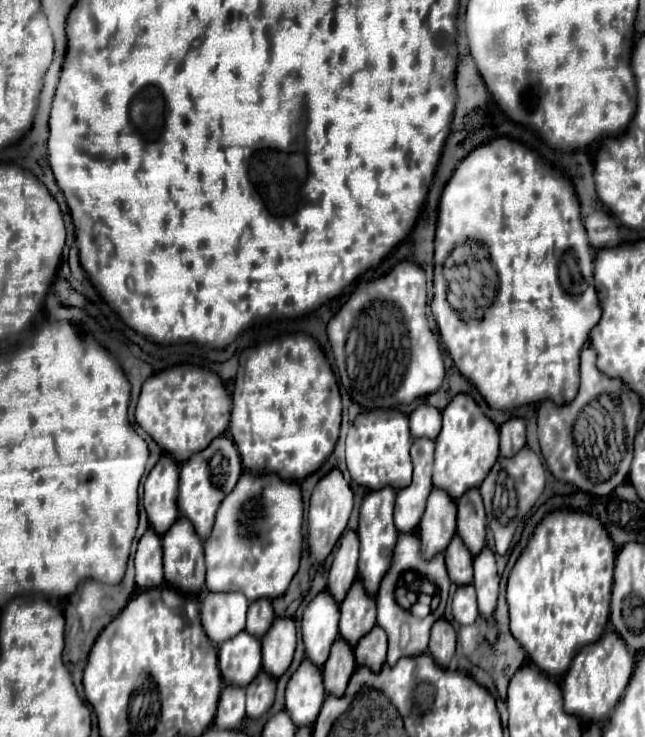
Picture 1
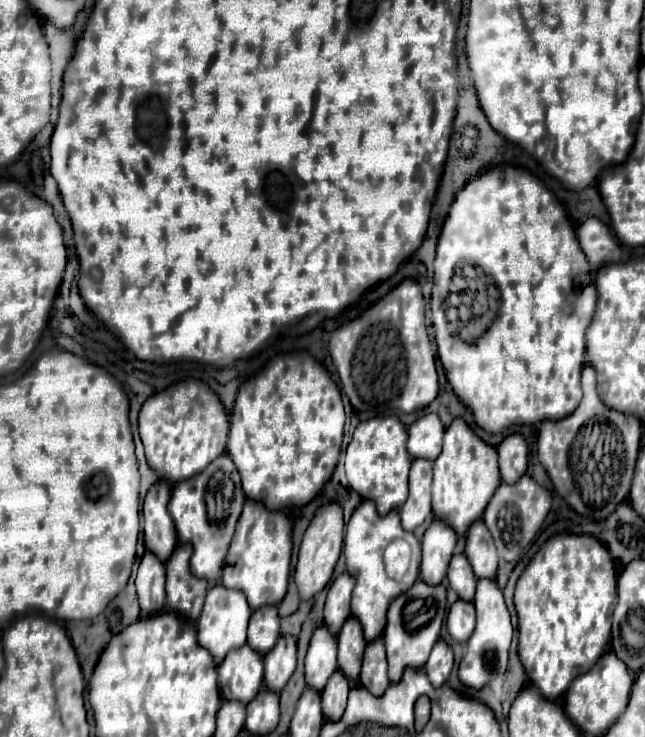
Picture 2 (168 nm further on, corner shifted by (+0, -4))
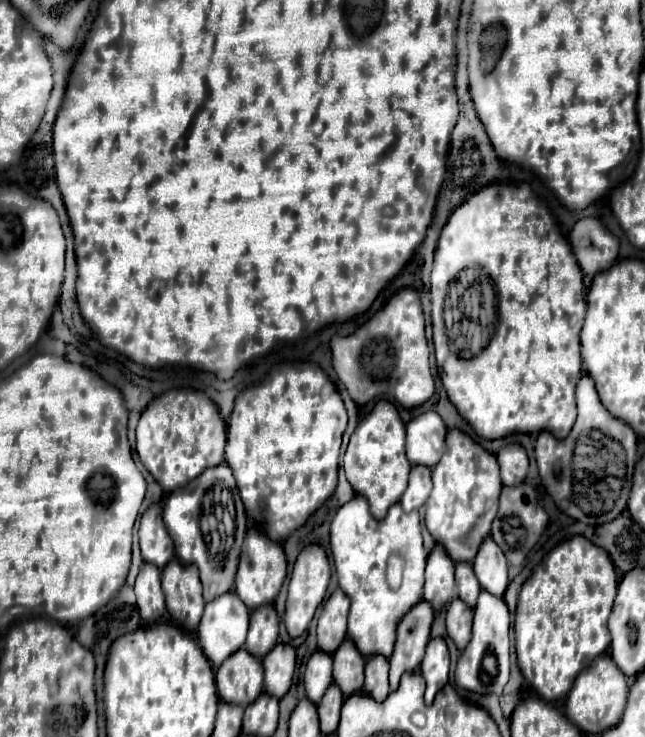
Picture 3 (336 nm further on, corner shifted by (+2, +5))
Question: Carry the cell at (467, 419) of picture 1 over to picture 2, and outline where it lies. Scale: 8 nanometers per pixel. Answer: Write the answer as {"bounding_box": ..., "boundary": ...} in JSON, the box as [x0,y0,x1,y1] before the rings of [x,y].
{"bounding_box":[433,418,501,538],"boundary":[[[455,418],[453,424],[445,430],[443,452],[433,464],[433,514],[455,530],[457,536],[465,538],[469,526],[483,518],[483,512],[493,498],[497,486],[501,484],[497,450],[479,440],[473,430],[461,420]]]}

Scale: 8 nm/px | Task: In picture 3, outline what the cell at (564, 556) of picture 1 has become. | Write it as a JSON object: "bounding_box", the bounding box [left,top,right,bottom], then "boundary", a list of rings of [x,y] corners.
{"bounding_box":[515,535,617,701],"boundary":[[[573,535],[559,545],[555,545],[543,561],[533,569],[531,577],[523,583],[519,593],[517,617],[515,617],[515,643],[517,643],[517,661],[523,677],[531,683],[531,687],[545,701],[557,701],[563,695],[567,697],[579,669],[597,655],[605,653],[611,637],[607,629],[607,617],[613,607],[613,599],[617,593],[617,573],[611,565],[611,557],[607,557],[605,549],[599,549],[583,535]]]}

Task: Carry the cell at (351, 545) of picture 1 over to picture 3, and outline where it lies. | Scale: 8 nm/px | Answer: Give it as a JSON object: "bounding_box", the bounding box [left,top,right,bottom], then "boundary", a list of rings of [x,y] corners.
{"bounding_box":[317,589,349,653],"boundary":[[[335,589],[331,597],[325,601],[319,625],[317,625],[317,639],[319,649],[333,653],[347,635],[347,613],[349,613],[349,597]]]}

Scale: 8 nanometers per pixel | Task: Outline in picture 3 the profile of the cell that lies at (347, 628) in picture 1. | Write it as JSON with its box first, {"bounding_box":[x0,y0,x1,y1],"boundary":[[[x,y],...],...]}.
{"bounding_box":[333,639,365,697],"boundary":[[[345,639],[333,653],[333,681],[341,687],[345,697],[363,689],[363,667],[365,657],[351,639]]]}

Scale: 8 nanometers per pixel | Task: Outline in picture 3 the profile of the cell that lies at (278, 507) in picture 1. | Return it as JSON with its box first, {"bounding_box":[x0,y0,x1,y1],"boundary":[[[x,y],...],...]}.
{"bounding_box":[235,527,287,609],"boundary":[[[249,527],[245,541],[243,541],[237,573],[235,573],[235,593],[243,599],[243,603],[249,609],[257,609],[259,605],[267,605],[267,603],[275,601],[275,597],[285,581],[285,575],[287,575],[287,559],[285,559],[281,543],[267,541],[267,537],[263,537],[263,533],[259,533],[259,529]]]}

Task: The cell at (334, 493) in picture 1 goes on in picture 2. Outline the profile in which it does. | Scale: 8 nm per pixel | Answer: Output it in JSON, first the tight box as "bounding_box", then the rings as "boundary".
{"bounding_box":[295,504,343,600],"boundary":[[[327,504],[319,508],[317,516],[309,524],[301,548],[299,548],[299,560],[295,566],[295,584],[299,588],[299,598],[301,600],[313,600],[331,580],[335,564],[339,560],[343,546],[343,512],[339,504]]]}

